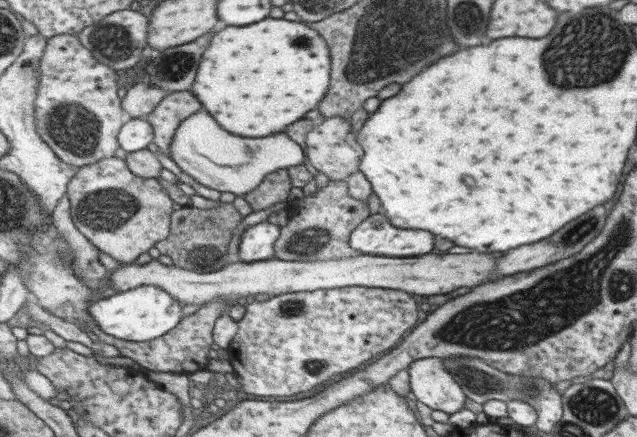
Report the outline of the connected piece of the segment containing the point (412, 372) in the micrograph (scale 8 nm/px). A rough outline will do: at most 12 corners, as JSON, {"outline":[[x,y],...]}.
{"outline":[[436,357],[412,361],[409,389],[418,402],[451,415],[464,392]]}

